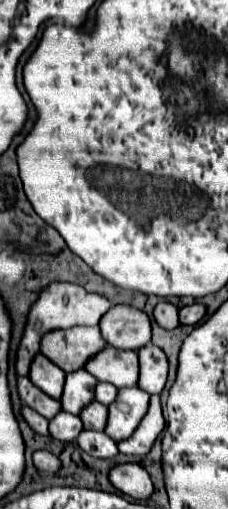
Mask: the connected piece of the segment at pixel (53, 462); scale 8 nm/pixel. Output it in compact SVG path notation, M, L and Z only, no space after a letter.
M35 451L33 453L33 463L43 473L57 473L61 469L61 461L49 451Z

